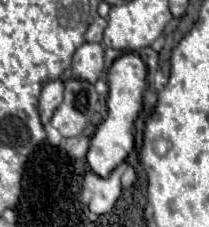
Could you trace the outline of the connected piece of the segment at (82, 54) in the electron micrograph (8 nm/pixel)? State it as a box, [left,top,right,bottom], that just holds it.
[72,42,104,82]

